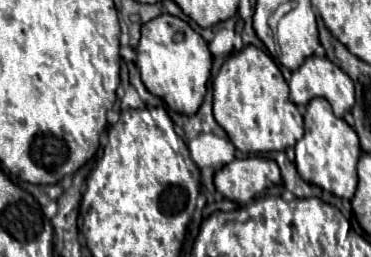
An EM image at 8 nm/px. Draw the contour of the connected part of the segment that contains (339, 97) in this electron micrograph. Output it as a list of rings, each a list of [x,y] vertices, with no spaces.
[[[309,56],[301,68],[297,68],[289,80],[291,88],[291,100],[295,104],[307,104],[315,96],[323,96],[329,100],[333,106],[335,116],[343,116],[347,110],[353,106],[353,80],[339,68],[335,66],[329,58],[319,58],[319,56]]]

